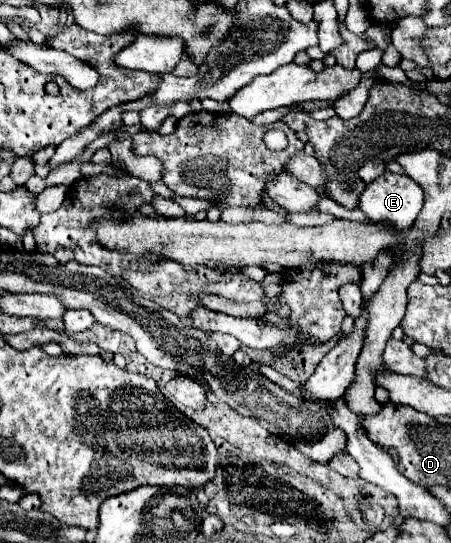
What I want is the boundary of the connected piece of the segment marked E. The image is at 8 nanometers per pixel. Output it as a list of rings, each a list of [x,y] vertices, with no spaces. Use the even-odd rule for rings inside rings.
[[[385,172],[377,180],[373,180],[365,192],[361,194],[359,208],[367,214],[367,218],[375,224],[391,226],[397,230],[405,230],[413,226],[413,220],[423,208],[423,190],[417,182],[413,182],[409,176],[397,176],[393,172]]]

